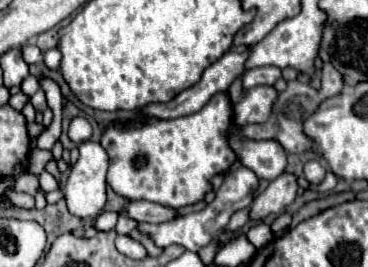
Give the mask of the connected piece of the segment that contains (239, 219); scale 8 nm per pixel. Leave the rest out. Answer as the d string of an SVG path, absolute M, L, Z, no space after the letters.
M246 207L234 213L225 230L235 232L238 229L240 229L242 226L244 226L250 220L249 212L250 212L250 207Z

